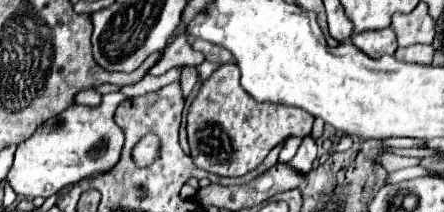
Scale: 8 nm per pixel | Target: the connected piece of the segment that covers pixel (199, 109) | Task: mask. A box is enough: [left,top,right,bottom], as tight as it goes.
[187,63,313,177]

